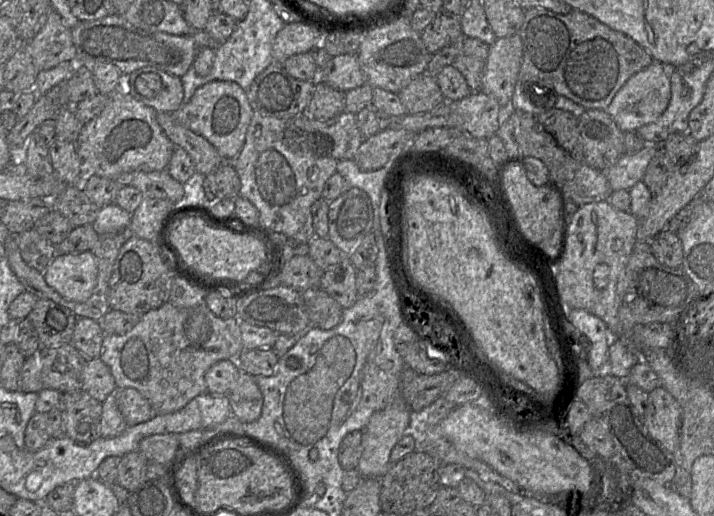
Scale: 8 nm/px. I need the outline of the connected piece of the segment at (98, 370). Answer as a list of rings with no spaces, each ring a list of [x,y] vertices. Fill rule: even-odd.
[[[100,358],[86,359],[83,367],[83,390],[101,403],[116,392],[115,379]]]

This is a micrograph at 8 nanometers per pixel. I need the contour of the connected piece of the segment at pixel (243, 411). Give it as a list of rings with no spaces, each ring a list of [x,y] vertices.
[[[239,370],[235,385],[230,389],[227,396],[231,414],[241,422],[250,423],[260,417],[263,395],[254,381],[254,376]]]

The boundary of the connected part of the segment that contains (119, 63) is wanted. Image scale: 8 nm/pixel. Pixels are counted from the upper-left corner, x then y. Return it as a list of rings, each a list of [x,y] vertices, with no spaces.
[[[123,14],[94,20],[79,21],[71,29],[76,48],[76,63],[92,67],[97,63],[117,66],[123,77],[143,67],[155,67],[177,77],[182,77],[193,64],[198,49],[191,35],[174,35],[166,32],[148,32],[129,23]]]

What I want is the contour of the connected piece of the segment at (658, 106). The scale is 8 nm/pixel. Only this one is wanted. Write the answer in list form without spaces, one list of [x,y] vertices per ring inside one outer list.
[[[658,61],[630,77],[615,94],[606,112],[623,132],[637,131],[645,124],[654,122],[666,110],[671,97],[668,68]]]

